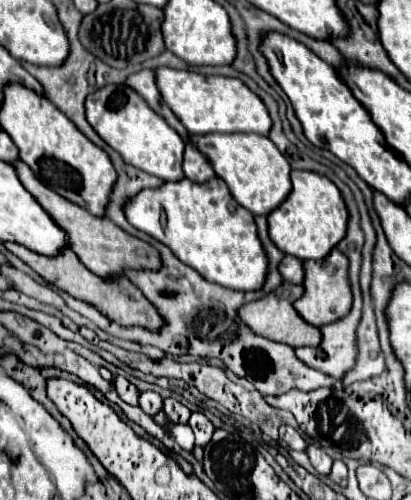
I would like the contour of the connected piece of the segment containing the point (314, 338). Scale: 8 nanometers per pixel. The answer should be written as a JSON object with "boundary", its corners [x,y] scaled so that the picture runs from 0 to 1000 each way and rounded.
{"boundary":[[[691,564],[667,588],[652,588],[647,596],[637,600],[623,600],[623,604],[608,604],[599,612],[584,616],[584,632],[589,640],[633,672],[642,676],[657,676],[657,680],[672,680],[672,684],[686,684],[686,688],[701,688],[710,696],[730,696],[730,692],[774,692],[779,688],[779,656],[740,644],[730,636],[730,628],[720,628],[715,620],[715,604],[740,588],[740,572],[735,568],[706,568],[706,564]]]}

